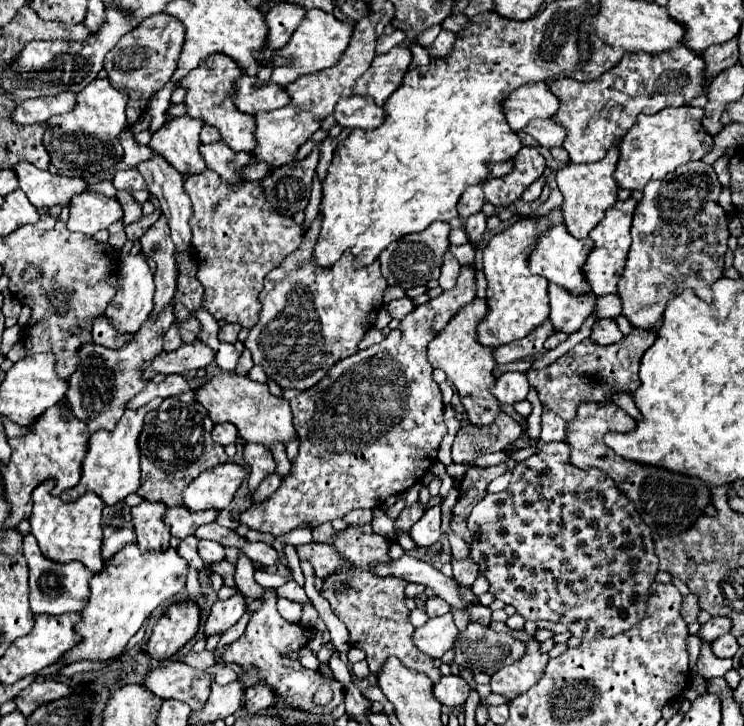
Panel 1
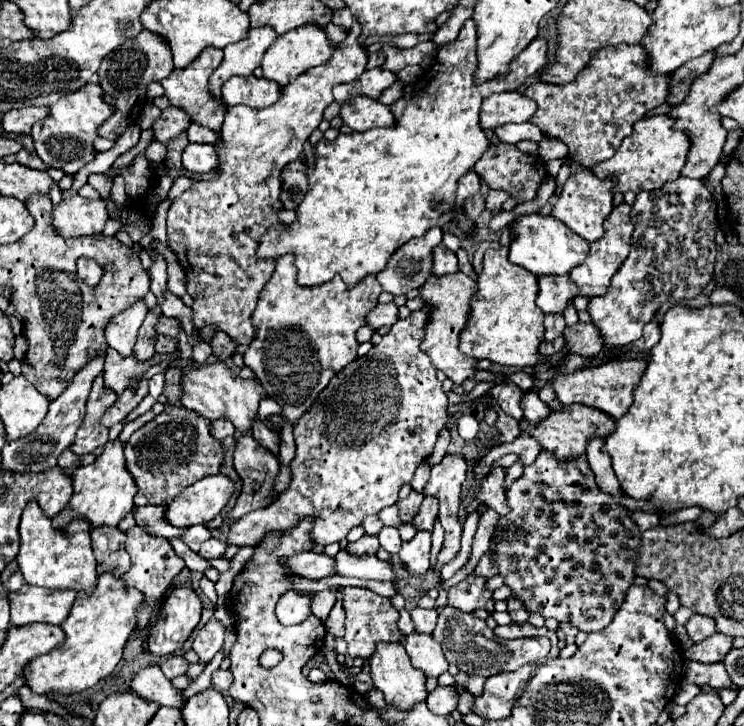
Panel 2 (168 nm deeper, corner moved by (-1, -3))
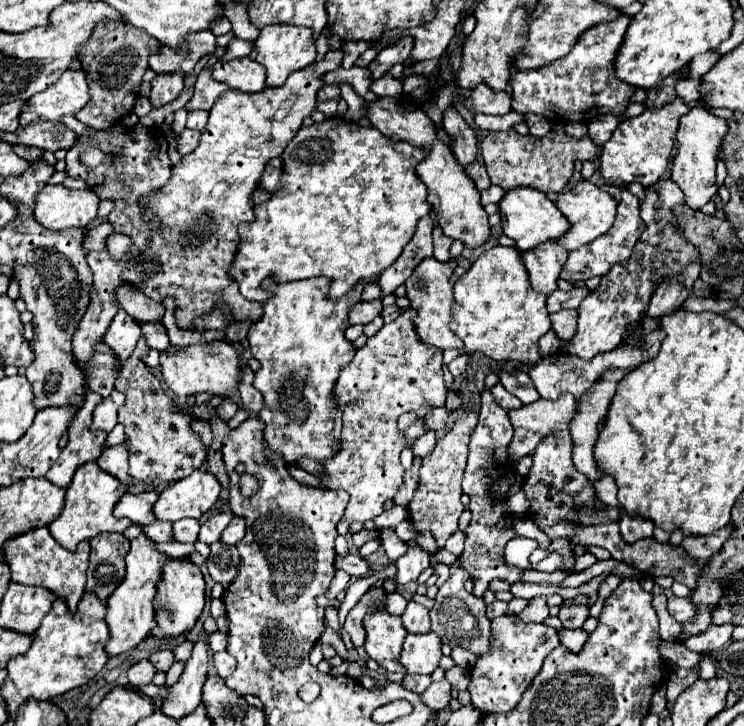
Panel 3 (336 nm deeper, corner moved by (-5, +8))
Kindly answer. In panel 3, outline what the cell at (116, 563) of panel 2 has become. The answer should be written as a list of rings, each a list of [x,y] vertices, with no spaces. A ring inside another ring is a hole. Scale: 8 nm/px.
[[[103,533],[91,541],[91,559],[87,569],[87,591],[97,593],[103,601],[115,591],[125,575],[125,555],[129,539],[123,535]]]

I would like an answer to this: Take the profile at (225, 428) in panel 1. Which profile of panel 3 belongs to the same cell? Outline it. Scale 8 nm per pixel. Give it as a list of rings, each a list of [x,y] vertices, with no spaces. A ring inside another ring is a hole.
[[[227,397],[225,401],[221,401],[221,403],[215,407],[217,417],[223,419],[223,421],[229,421],[229,419],[237,413],[237,409],[239,409],[239,407],[237,407],[237,405],[233,403],[233,399],[229,399],[229,397]]]

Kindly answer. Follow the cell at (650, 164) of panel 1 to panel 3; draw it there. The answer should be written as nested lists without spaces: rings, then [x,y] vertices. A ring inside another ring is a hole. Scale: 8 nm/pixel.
[[[676,97],[661,109],[647,109],[639,117],[625,119],[611,135],[611,139],[603,145],[599,155],[601,175],[607,185],[623,185],[623,183],[641,183],[643,187],[653,185],[659,179],[671,177],[673,153],[675,153],[675,133],[679,127],[681,115],[685,115],[689,107]]]

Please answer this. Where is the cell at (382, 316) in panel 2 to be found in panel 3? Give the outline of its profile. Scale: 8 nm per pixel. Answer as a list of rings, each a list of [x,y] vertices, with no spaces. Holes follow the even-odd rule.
[[[375,299],[375,301],[361,301],[357,305],[353,305],[353,309],[349,311],[349,323],[355,325],[355,323],[371,323],[373,317],[381,315],[383,311],[383,303],[381,299]]]

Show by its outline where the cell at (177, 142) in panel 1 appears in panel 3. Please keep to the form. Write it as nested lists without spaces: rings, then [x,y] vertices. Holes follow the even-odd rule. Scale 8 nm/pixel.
[[[183,73],[157,75],[151,81],[151,85],[153,85],[153,91],[151,91],[149,99],[151,99],[151,105],[155,109],[159,109],[159,107],[175,101],[181,95],[181,91],[185,89],[185,77],[183,77]]]

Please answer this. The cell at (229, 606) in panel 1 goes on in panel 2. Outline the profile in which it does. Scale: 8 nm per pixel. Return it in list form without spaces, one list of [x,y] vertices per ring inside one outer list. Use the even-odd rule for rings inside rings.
[[[215,618],[197,632],[197,638],[193,640],[191,648],[197,652],[199,664],[209,664],[213,660],[213,656],[223,646],[223,638],[225,638],[225,628]]]

